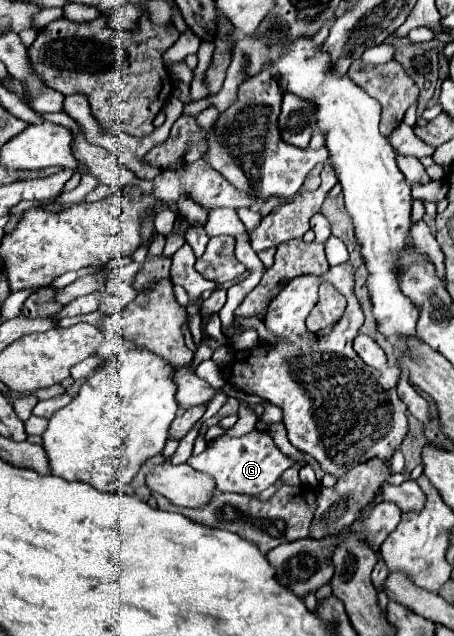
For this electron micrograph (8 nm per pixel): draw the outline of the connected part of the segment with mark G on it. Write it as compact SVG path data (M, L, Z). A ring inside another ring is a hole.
M253 430L239 438L219 436L213 444L209 444L207 452L199 456L191 456L187 462L195 470L209 474L221 492L235 492L235 494L247 494L247 496L259 494L267 490L269 486L275 486L279 478L283 476L283 472L297 464L293 458L285 456L277 448L269 432L259 432L259 430Z

